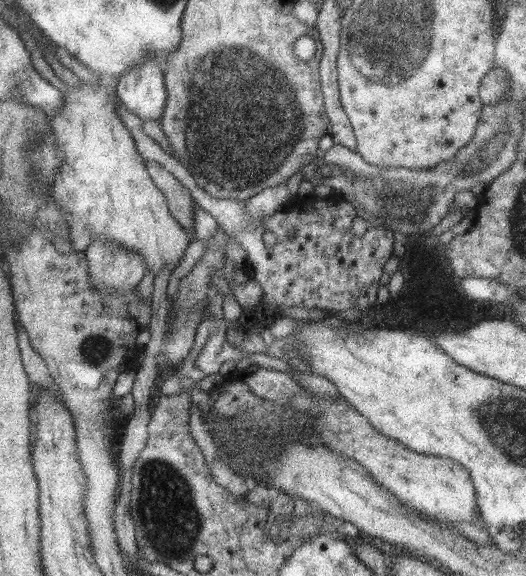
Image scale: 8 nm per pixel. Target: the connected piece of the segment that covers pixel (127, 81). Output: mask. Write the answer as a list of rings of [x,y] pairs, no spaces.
[[[147,60],[142,66],[126,71],[118,80],[116,92],[120,101],[143,122],[161,119],[168,94],[163,75],[163,60]]]

